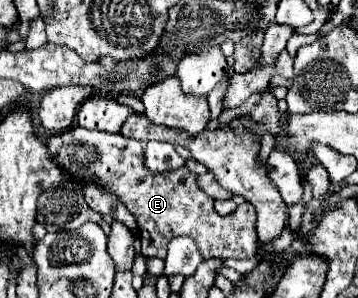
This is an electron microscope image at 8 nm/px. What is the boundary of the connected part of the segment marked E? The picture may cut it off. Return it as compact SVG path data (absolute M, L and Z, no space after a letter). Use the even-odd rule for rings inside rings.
M70 129L62 135L54 135L46 143L50 157L64 167L88 167L92 171L94 183L106 187L136 217L140 237L142 237L142 255L144 257L166 257L166 245L172 237L180 233L194 233L194 239L202 243L202 255L210 257L236 257L238 259L238 209L226 217L214 211L212 199L198 187L198 175L188 167L154 175L144 167L142 143L126 139L120 133L104 133L90 129Z

